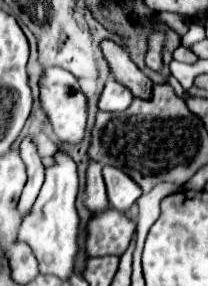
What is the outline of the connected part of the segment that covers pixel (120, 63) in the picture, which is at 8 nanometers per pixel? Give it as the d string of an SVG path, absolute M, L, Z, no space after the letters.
M102 40L100 48L116 82L124 84L138 98L152 96L152 80L132 62L130 54L122 46L112 40Z

